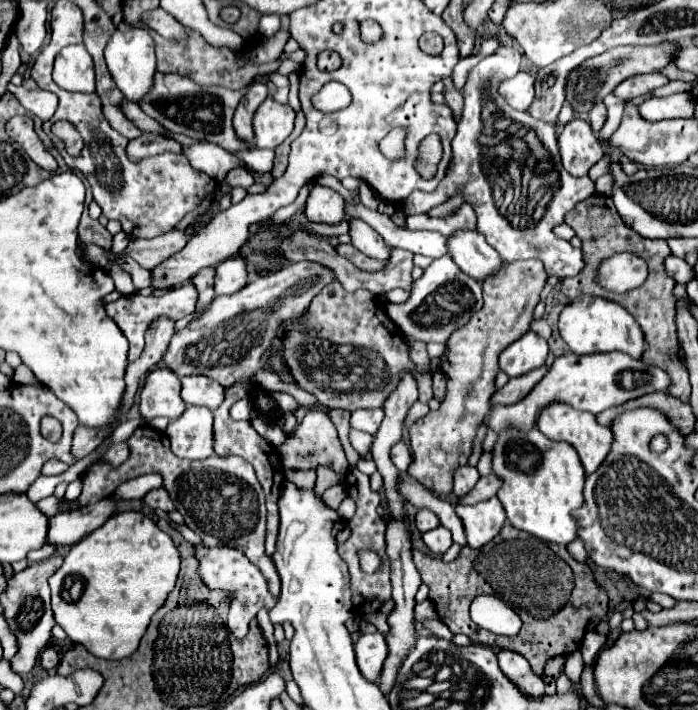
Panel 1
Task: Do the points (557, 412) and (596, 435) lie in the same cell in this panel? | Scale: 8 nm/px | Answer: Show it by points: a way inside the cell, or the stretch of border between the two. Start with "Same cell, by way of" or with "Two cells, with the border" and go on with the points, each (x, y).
Same cell, by way of (562, 423), (595, 432)

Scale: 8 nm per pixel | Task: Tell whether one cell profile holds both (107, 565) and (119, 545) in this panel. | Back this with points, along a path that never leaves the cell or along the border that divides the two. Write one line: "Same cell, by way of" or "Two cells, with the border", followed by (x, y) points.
Same cell, by way of (113, 555)

